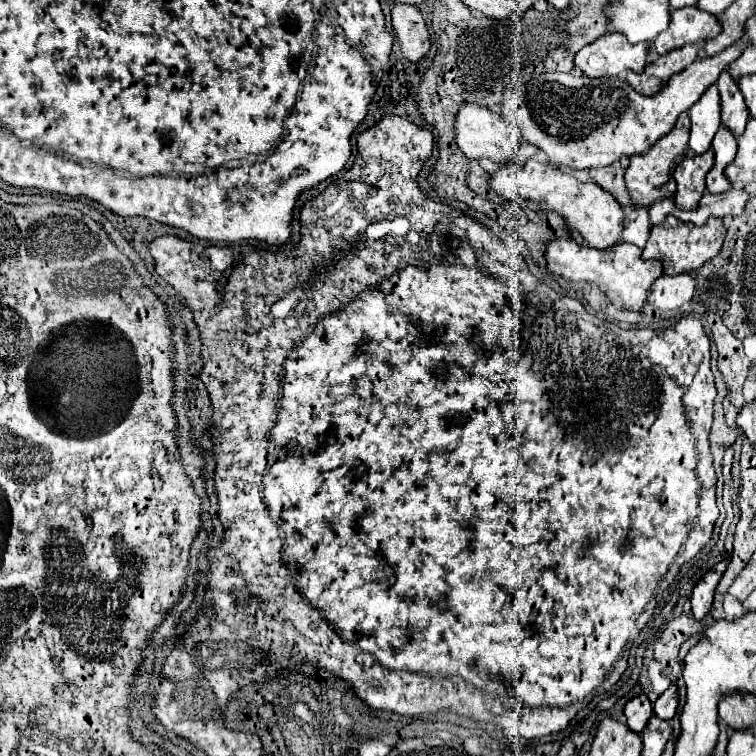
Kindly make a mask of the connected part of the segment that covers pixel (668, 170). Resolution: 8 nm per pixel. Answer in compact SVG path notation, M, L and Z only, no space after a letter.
M684 112L684 114L680 114L680 120L672 128L672 132L662 136L660 142L646 156L630 158L630 166L626 168L624 182L626 182L626 190L628 190L634 206L650 208L652 204L656 204L676 192L676 182L672 178L672 172L674 172L676 164L688 156L688 136L690 136L690 118L688 118L688 112Z

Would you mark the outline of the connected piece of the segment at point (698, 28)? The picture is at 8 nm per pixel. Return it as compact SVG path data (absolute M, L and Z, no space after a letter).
M686 6L670 12L670 26L656 36L650 44L650 54L662 56L670 50L682 48L686 44L704 42L720 32L720 24L716 16L698 10L696 6Z

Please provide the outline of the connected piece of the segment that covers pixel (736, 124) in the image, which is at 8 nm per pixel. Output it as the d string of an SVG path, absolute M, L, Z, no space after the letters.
M724 72L718 78L718 88L720 88L720 98L722 98L722 124L734 136L740 136L748 122L748 108L744 104L742 92L728 72Z

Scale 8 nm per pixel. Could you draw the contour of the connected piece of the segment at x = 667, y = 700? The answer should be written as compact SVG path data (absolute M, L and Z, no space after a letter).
M672 684L664 694L660 694L660 698L654 704L654 714L662 720L670 720L676 714L678 708L678 688Z

